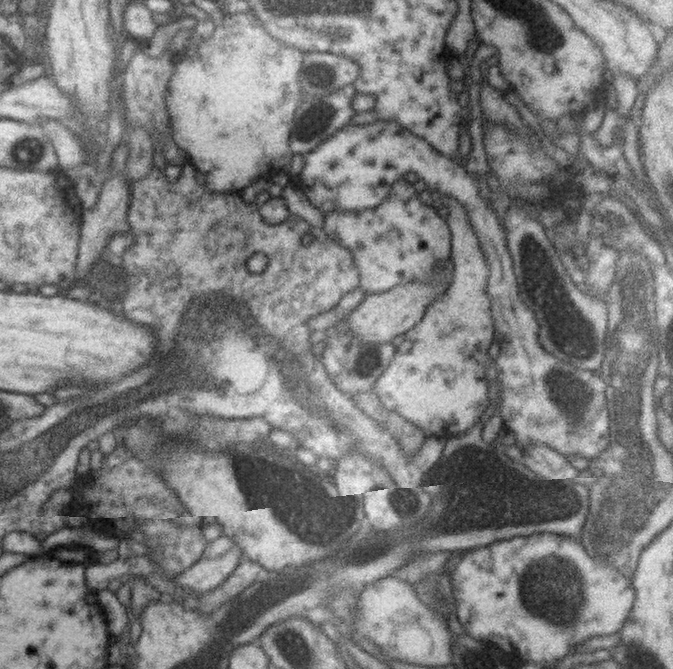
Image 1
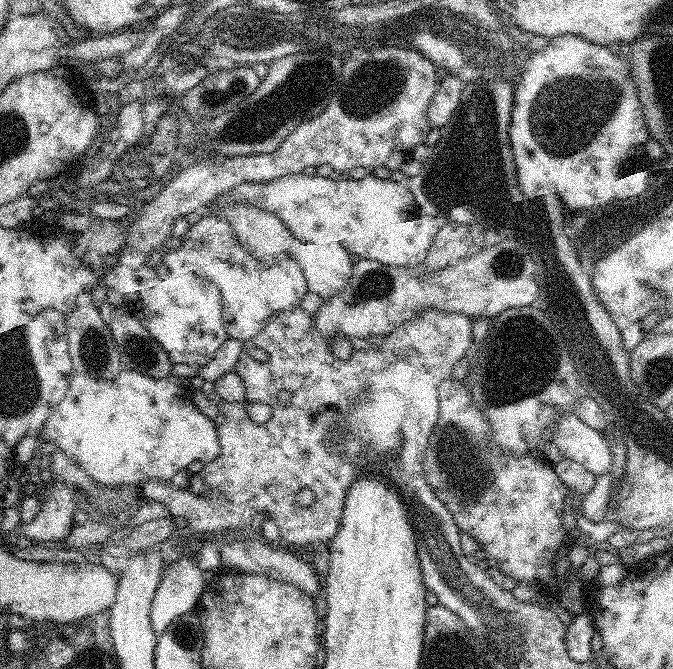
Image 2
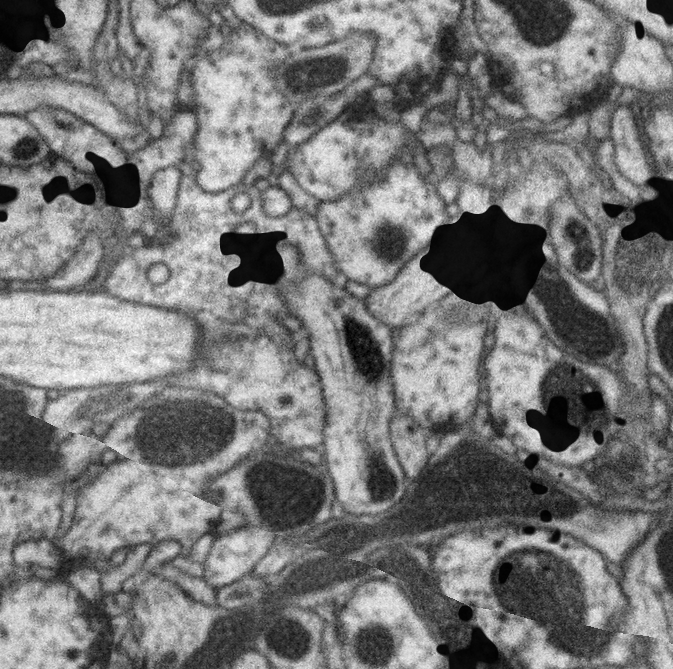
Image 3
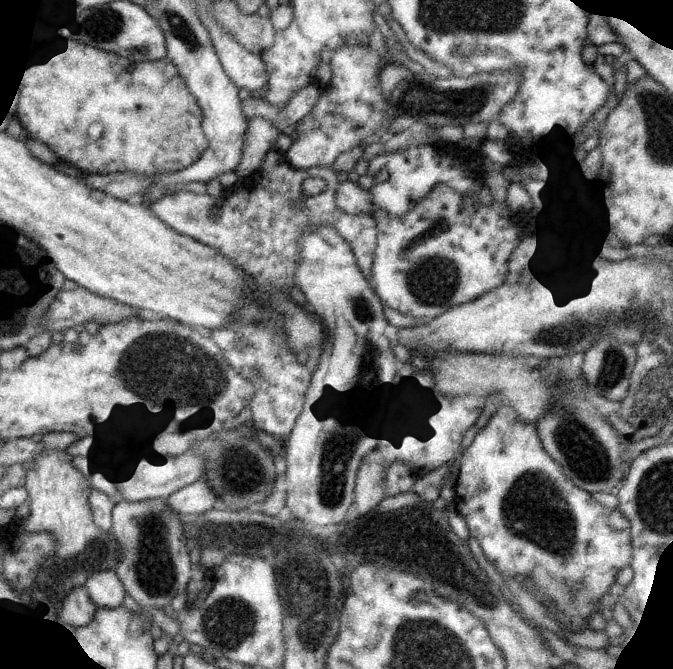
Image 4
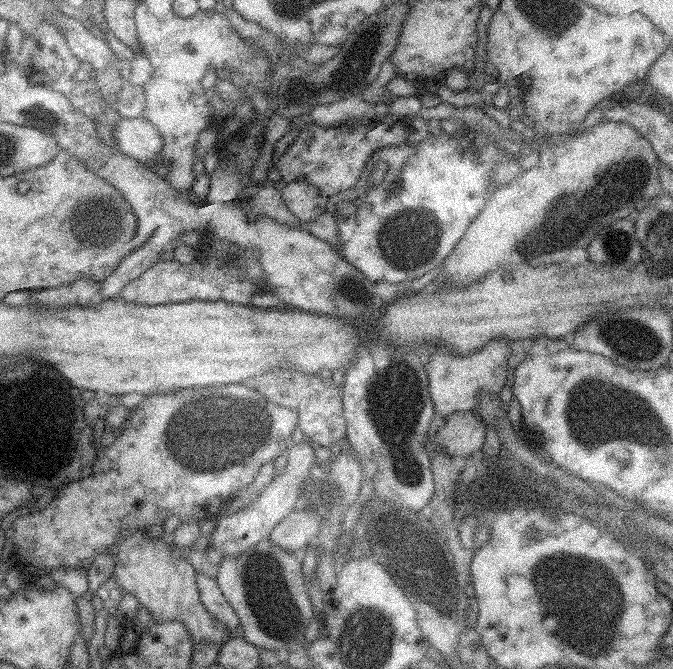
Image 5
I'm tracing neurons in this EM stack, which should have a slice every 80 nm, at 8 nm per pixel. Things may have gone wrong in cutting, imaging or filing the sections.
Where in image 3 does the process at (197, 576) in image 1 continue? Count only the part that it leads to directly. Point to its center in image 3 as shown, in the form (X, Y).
(231, 554)

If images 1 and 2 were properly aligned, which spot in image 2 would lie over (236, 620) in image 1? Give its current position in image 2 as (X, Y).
(644, 428)

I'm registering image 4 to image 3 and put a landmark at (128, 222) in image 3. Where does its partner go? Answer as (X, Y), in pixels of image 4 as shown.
(205, 156)

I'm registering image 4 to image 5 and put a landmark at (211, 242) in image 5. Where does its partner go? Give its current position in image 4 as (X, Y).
(249, 198)

